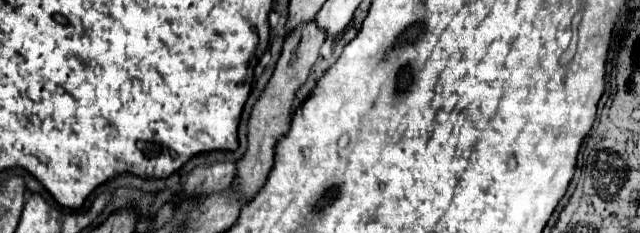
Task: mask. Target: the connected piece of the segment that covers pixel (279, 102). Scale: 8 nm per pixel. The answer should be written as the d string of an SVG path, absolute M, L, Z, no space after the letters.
M313 22L301 24L297 30L293 30L289 34L289 38L285 38L283 52L275 66L273 78L269 80L263 96L253 106L253 112L249 118L247 152L237 164L239 174L235 178L235 182L241 182L241 186L245 186L245 190L249 190L249 200L263 188L263 184L269 178L269 172L275 164L275 146L277 146L279 138L287 134L289 124L291 124L291 106L295 100L295 92L305 84L305 80L311 72L311 66L315 64L315 60L319 56L319 48L323 42L325 42L325 36L317 30L317 26L313 26Z

